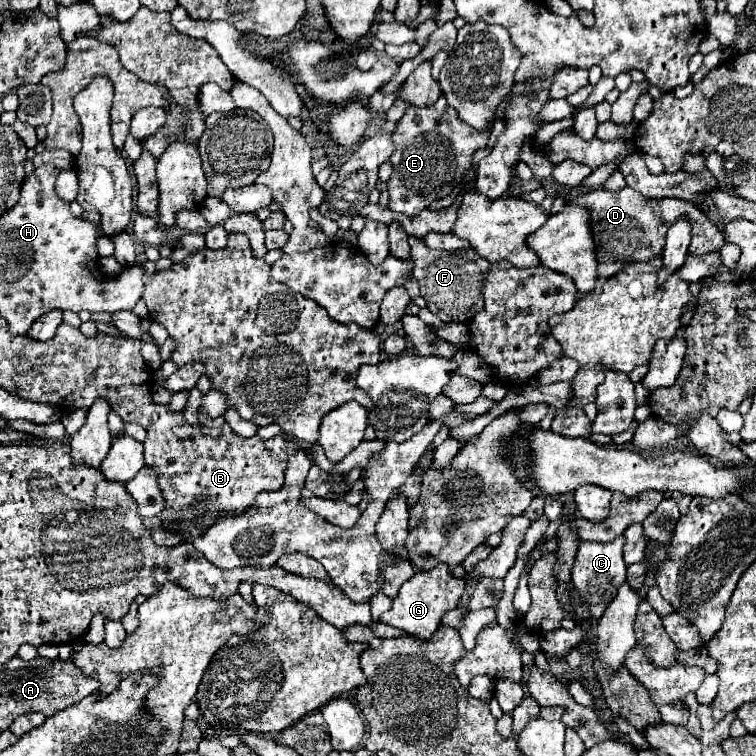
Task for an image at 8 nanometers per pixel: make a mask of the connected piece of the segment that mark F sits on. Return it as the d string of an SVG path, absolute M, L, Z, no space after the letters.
M408 237L408 243L416 265L414 277L420 281L420 295L428 301L428 309L436 313L444 323L468 323L482 307L482 287L490 269L488 259L482 259L472 247L460 251L436 251L428 249L416 237Z

